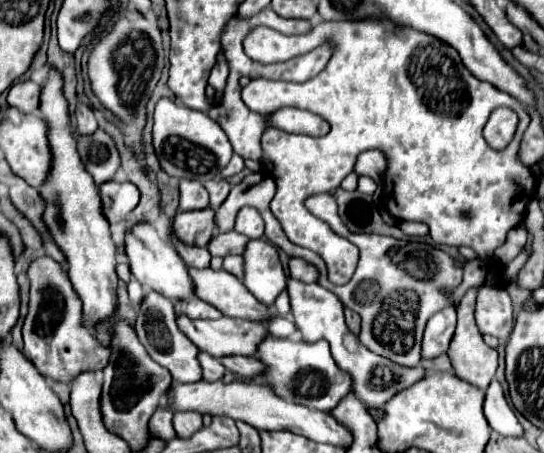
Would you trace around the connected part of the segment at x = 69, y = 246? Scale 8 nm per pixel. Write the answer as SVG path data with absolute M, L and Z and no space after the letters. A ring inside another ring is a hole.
M54 67L48 69L46 83L40 93L40 111L48 125L48 147L52 153L52 163L46 181L40 185L38 193L44 199L44 213L42 221L48 229L50 239L62 249L70 281L76 293L82 297L84 309L84 325L92 327L94 323L102 321L104 317L114 315L116 311L116 259L114 259L114 241L110 235L110 223L102 213L102 201L98 187L92 175L86 171L78 149L76 149L76 135L70 125L68 115L68 101L62 93L64 81L62 73Z

